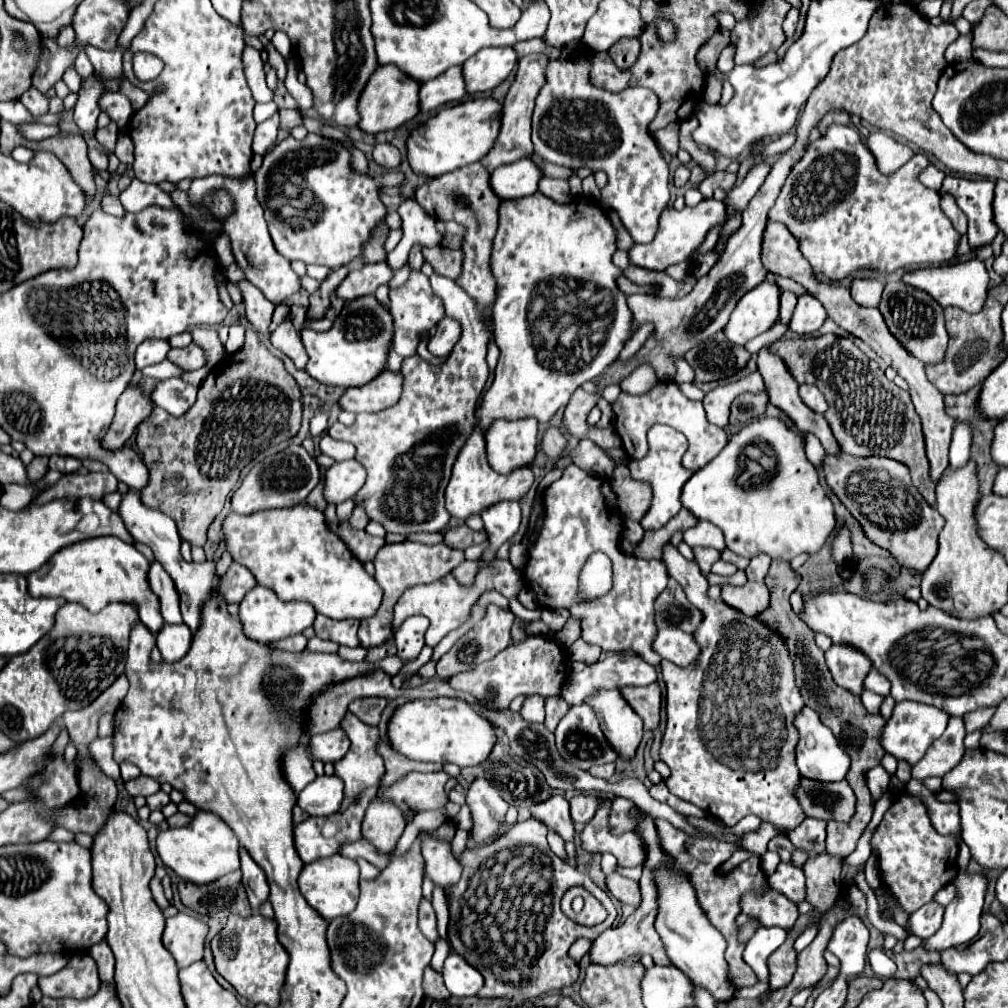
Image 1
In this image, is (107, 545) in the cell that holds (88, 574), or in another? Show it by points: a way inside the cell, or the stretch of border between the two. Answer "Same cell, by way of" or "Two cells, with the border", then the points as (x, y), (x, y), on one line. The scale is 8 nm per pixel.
Same cell, by way of (92, 556)

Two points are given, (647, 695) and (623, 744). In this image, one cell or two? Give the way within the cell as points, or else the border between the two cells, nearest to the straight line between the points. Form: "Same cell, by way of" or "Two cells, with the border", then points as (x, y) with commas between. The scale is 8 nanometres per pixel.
Two cells, with the border (619, 689), (622, 698), (626, 700), (632, 707), (632, 710), (643, 720), (643, 731)

